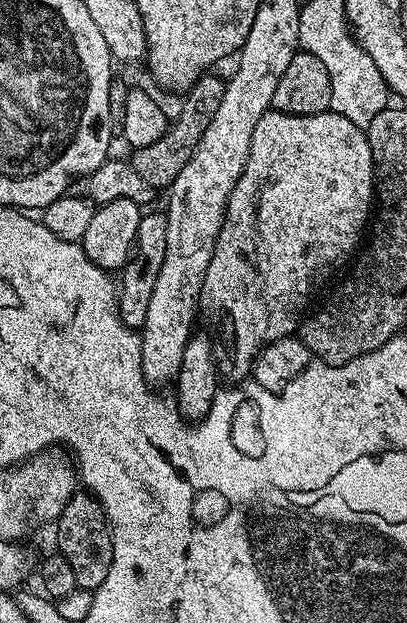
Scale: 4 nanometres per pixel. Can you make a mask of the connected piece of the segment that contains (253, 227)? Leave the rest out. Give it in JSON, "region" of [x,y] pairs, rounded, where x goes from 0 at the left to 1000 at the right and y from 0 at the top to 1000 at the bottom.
{"region":[[[666,178],[646,185],[639,197],[629,197],[629,210],[619,210],[619,236],[609,242],[600,274],[590,281],[590,287],[580,287],[580,300],[570,300],[570,313],[555,327],[550,358],[541,364],[541,377],[531,384],[531,396],[521,403],[521,416],[511,422],[511,435],[501,441],[501,454],[486,475],[486,494],[494,507],[506,507],[511,520],[528,522],[536,528],[558,528],[558,544],[575,547],[568,554],[536,551],[526,557],[526,578],[536,583],[538,600],[553,610],[555,605],[565,610],[558,613],[585,615],[592,613],[585,612],[592,605],[612,607],[624,591],[624,579],[634,575],[641,560],[651,554],[666,554],[678,544],[715,539],[730,530],[737,520],[732,501],[762,483],[762,469],[771,464],[771,445],[806,443],[818,432],[835,430],[840,424],[848,427],[882,404],[921,329],[919,257],[914,255],[914,236],[904,236],[897,207],[845,191],[845,185],[818,178],[776,185],[717,185],[715,181]]]}

